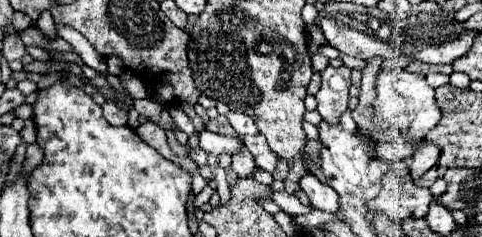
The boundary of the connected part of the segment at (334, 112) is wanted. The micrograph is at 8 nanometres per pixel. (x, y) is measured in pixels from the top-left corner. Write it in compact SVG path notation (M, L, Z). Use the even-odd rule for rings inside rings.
M327 66L321 72L321 88L315 94L317 98L317 112L323 116L325 122L337 124L341 114L347 110L349 86L351 86L351 68L347 66Z

